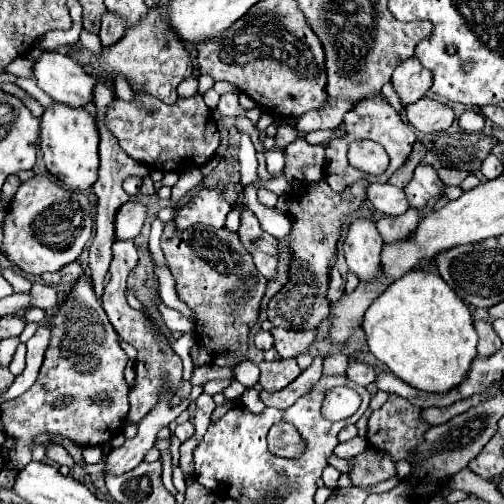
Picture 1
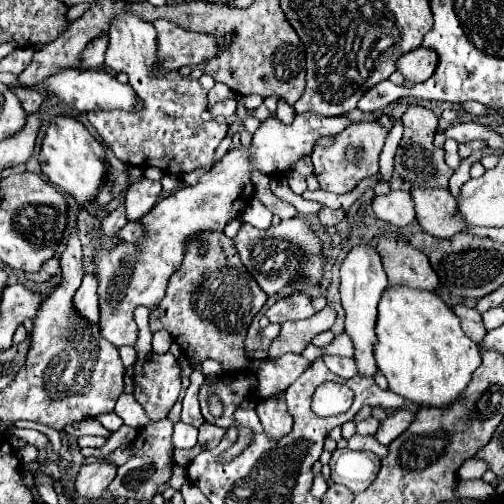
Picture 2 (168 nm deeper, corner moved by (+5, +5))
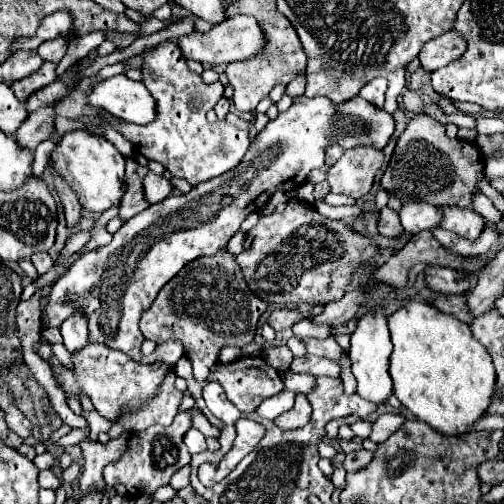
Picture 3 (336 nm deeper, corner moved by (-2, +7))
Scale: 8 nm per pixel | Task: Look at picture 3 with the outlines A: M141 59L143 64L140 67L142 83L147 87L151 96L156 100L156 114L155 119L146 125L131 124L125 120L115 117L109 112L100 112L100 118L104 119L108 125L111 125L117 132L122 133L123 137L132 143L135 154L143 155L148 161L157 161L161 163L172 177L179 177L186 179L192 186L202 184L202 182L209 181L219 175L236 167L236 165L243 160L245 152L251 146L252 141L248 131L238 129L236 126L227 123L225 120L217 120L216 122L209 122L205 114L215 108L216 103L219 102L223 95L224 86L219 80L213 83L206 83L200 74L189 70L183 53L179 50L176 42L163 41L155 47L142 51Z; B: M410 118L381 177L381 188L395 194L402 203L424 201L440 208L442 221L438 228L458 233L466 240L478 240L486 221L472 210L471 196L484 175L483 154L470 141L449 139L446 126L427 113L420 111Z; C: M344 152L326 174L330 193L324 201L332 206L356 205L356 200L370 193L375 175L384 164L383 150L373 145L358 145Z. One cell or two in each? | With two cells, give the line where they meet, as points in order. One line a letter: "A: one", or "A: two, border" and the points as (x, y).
A: one
B: two, border (439, 207), (445, 204), (458, 205), (471, 210)
C: two, border (330, 192), (344, 194), (356, 199)

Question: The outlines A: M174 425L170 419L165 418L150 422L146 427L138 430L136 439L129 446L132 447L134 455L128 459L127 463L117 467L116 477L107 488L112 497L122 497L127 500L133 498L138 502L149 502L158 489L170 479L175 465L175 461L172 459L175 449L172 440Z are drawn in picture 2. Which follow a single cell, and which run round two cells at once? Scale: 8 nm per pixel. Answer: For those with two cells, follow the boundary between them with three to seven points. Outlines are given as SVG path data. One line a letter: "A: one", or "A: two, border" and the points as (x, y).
A: one

